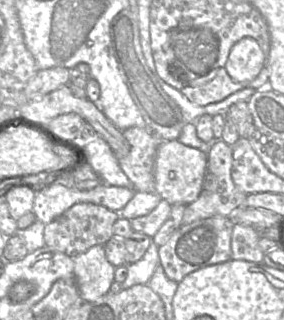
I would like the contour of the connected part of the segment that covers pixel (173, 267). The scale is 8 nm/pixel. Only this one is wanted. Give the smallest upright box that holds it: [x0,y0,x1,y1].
[158,215,234,283]

